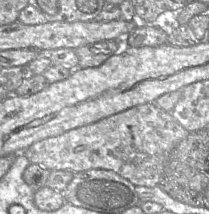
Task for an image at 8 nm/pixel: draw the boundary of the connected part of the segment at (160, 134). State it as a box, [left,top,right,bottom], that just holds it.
[23,103,189,187]

